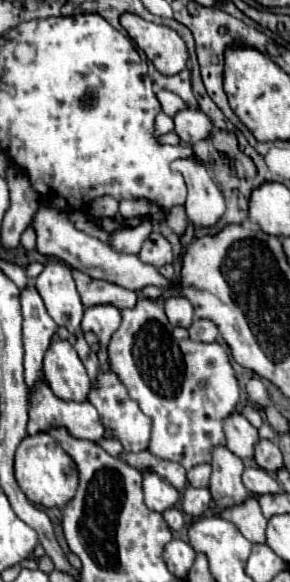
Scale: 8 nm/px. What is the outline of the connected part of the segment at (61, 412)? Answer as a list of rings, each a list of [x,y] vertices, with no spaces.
[[[36,384],[36,388],[30,388],[28,396],[28,434],[34,436],[38,432],[46,432],[48,428],[68,428],[70,436],[76,436],[80,440],[100,440],[104,436],[104,426],[100,422],[100,414],[92,404],[88,402],[66,402],[52,394],[48,384]]]

